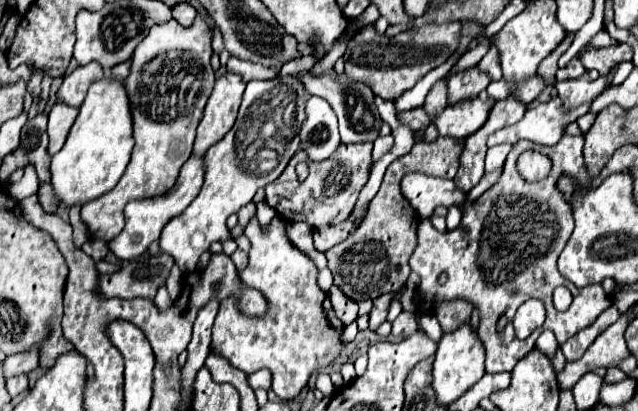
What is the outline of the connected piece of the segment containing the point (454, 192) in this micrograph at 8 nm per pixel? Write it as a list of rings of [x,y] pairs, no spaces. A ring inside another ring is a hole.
[[[563,135],[563,139],[551,147],[530,141],[517,141],[517,145],[513,145],[507,155],[499,181],[493,187],[489,187],[471,205],[463,203],[463,193],[449,179],[429,177],[421,173],[409,173],[403,177],[401,191],[421,217],[431,217],[433,209],[439,205],[463,207],[461,225],[453,231],[440,232],[433,227],[430,219],[420,220],[417,230],[417,249],[413,251],[409,265],[411,271],[415,271],[421,277],[421,283],[417,287],[419,311],[431,313],[437,303],[453,301],[453,299],[467,299],[479,309],[481,321],[479,321],[477,335],[485,347],[487,373],[511,372],[515,363],[535,347],[535,341],[543,329],[551,329],[557,341],[565,343],[577,331],[591,325],[611,305],[611,297],[603,291],[603,287],[577,289],[571,281],[561,277],[561,273],[557,271],[557,257],[563,251],[575,227],[573,209],[569,209],[565,197],[557,193],[557,177],[561,177],[561,173],[569,173],[573,181],[581,185],[589,184],[590,188],[596,188],[601,183],[599,177],[591,181],[591,177],[585,171],[584,143],[585,135]],[[525,149],[533,149],[543,155],[549,155],[549,159],[553,161],[553,169],[545,181],[527,183],[519,177],[515,169],[515,159]],[[443,271],[449,273],[449,279],[445,285],[439,285],[437,277]],[[559,285],[567,285],[573,293],[573,303],[565,313],[555,311],[553,305],[553,289]],[[529,297],[537,297],[545,303],[547,307],[545,325],[527,339],[517,339],[513,335],[511,325],[507,325],[501,333],[497,333],[497,317],[507,315],[511,323],[519,305]]]

